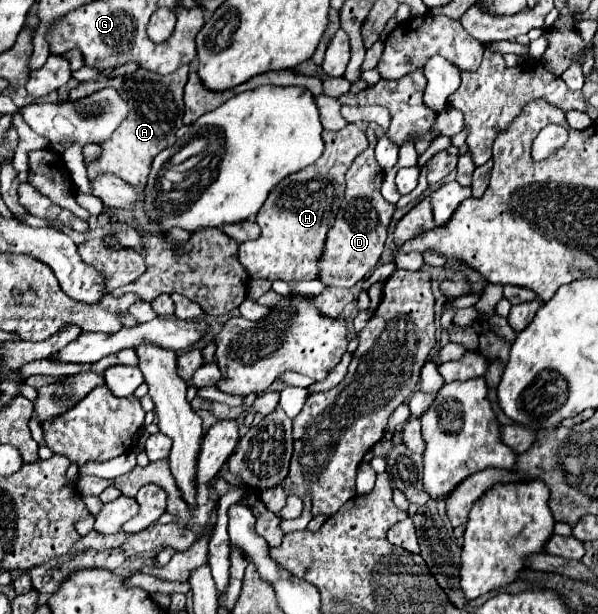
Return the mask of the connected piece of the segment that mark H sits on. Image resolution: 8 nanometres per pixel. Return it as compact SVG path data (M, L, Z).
M345 125L339 131L323 131L325 151L315 161L311 171L319 177L305 177L305 171L291 173L285 177L267 197L257 213L257 223L261 227L261 237L239 245L239 261L253 279L281 279L281 281L301 281L319 277L319 259L323 255L323 245L329 229L335 223L335 215L345 193L345 173L353 159L365 151L367 137L357 125Z

